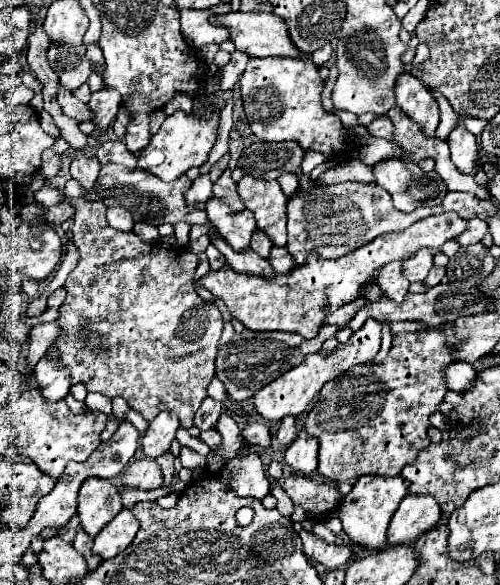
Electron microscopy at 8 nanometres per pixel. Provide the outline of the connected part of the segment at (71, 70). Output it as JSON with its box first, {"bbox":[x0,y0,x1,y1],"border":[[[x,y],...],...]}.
{"bbox":[47,47,91,91],"border":[[[49,47],[47,61],[59,75],[61,87],[75,91],[81,87],[91,71],[91,63],[85,57],[85,47]]]}

